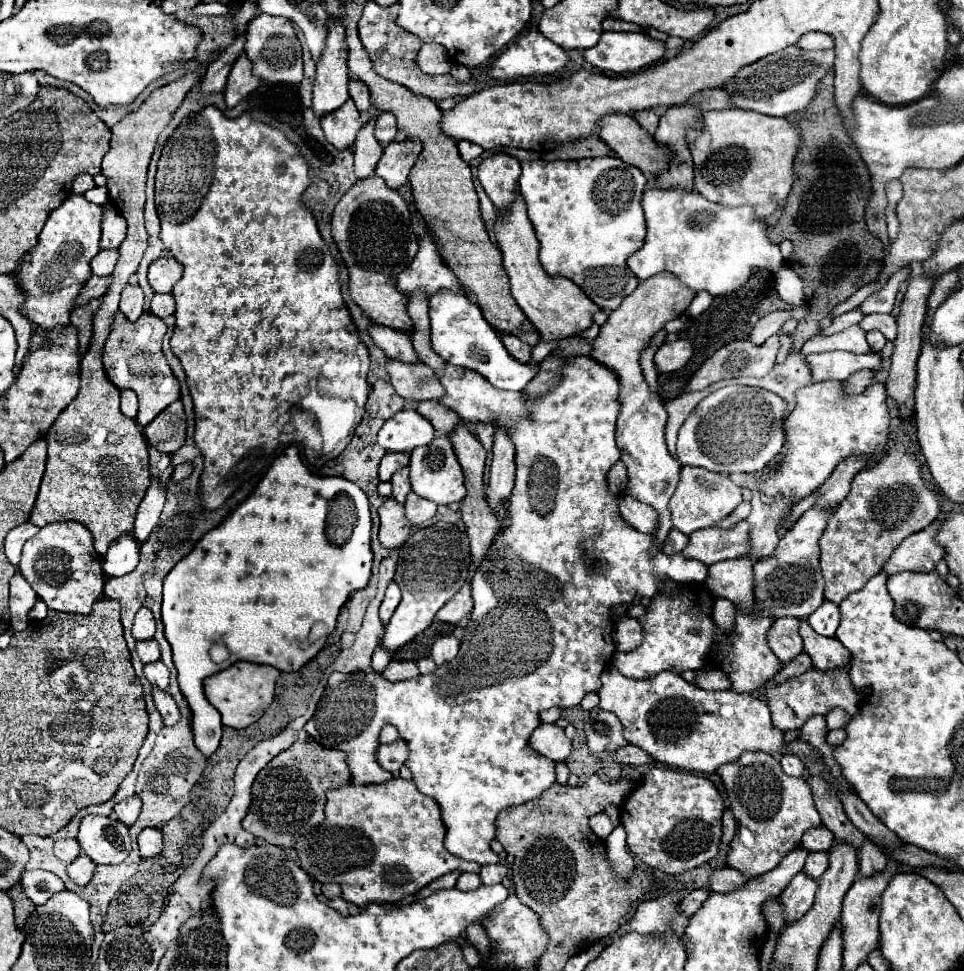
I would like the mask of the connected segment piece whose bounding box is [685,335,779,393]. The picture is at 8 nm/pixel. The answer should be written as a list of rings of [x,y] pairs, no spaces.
[[[779,335],[769,337],[763,345],[753,345],[751,341],[733,341],[727,343],[725,347],[721,347],[717,353],[711,355],[711,359],[707,359],[697,371],[695,375],[687,381],[685,391],[693,393],[693,391],[701,391],[705,387],[709,387],[711,383],[717,383],[721,379],[731,379],[731,377],[765,377],[773,365],[775,365],[775,357],[779,351]]]

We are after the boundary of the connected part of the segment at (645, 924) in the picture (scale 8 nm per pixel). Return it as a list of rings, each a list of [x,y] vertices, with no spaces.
[[[677,893],[663,895],[653,901],[643,901],[635,919],[619,929],[619,935],[637,931],[637,933],[663,933],[669,925],[683,939],[683,931],[687,927],[687,919],[675,913],[677,909]]]

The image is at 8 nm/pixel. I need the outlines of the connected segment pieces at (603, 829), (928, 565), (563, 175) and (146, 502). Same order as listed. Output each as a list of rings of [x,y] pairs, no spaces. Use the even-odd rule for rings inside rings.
[[[597,813],[597,815],[593,815],[593,817],[589,819],[589,825],[591,825],[593,833],[595,833],[599,839],[605,839],[605,837],[613,831],[613,825],[611,825],[611,821],[607,819],[605,813]]]
[[[935,521],[929,529],[923,529],[915,535],[909,535],[885,561],[883,573],[897,575],[903,571],[935,571],[937,563],[943,559],[943,547],[935,545],[935,529],[939,521]]]
[[[591,157],[579,161],[519,161],[521,177],[519,191],[525,197],[529,219],[535,227],[541,243],[539,259],[543,269],[555,277],[563,275],[583,289],[583,293],[605,311],[613,311],[621,305],[623,297],[635,291],[639,279],[627,267],[627,255],[635,253],[645,239],[645,219],[641,209],[641,195],[645,189],[645,175],[619,157]]]
[[[153,477],[151,487],[147,489],[139,509],[137,509],[137,517],[135,517],[135,527],[133,527],[133,535],[137,537],[139,543],[145,543],[149,533],[153,531],[153,527],[159,521],[161,509],[165,505],[165,487],[159,485],[159,481]]]

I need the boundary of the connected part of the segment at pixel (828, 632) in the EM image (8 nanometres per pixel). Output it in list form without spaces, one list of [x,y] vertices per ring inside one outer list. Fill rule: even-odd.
[[[823,601],[823,605],[807,617],[809,625],[815,633],[825,637],[835,637],[835,631],[839,627],[839,607],[831,601]]]

